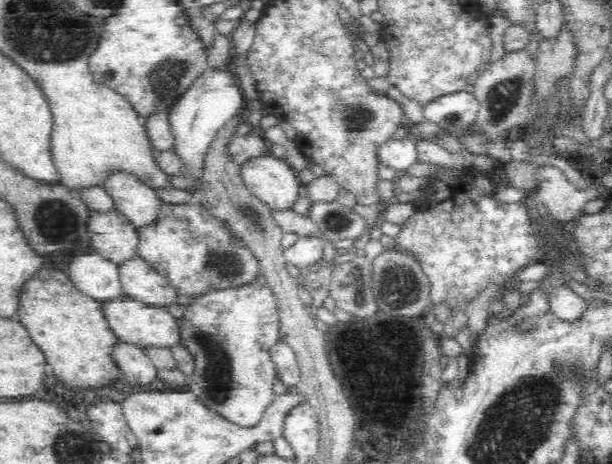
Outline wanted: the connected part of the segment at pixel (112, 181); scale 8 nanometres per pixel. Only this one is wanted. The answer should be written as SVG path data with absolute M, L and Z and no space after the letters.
M115 173L102 186L109 196L113 197L118 212L128 218L135 228L143 229L146 226L156 225L160 221L164 202L150 186L129 173Z

